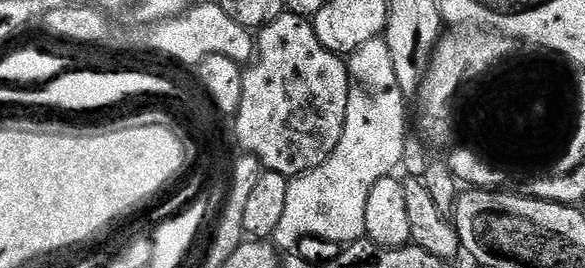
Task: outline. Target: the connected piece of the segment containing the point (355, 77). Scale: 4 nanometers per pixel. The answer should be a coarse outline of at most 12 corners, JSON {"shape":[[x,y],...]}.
{"shape":[[385,37],[348,55],[344,136],[290,179],[272,242],[355,242],[406,154]]}

